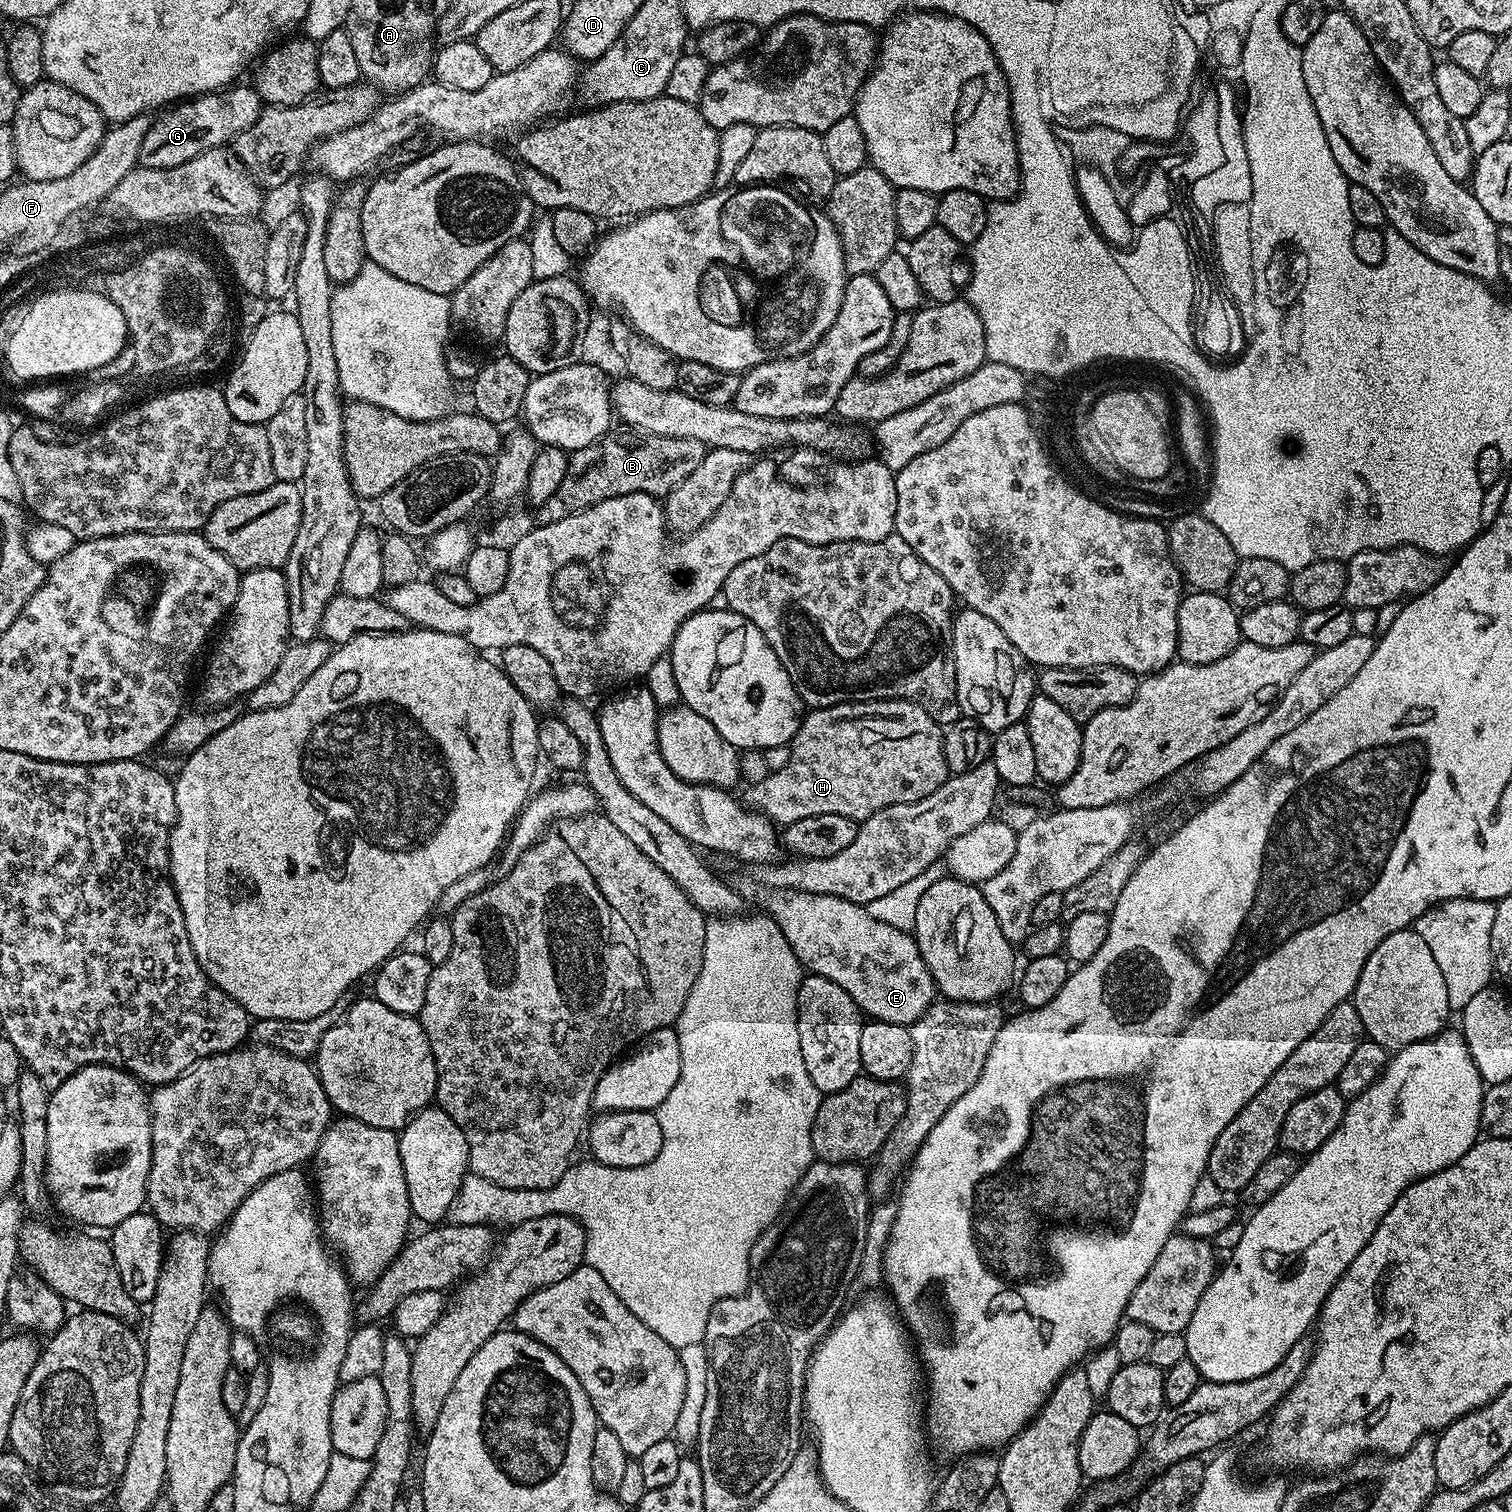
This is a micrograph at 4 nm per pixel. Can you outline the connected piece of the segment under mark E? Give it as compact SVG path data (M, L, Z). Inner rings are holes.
M752 880L738 884L740 895L748 902L756 896L764 907L761 909L776 921L786 942L790 942L801 965L811 975L838 982L865 1017L911 1026L937 999L936 983L912 932L886 926L878 916L870 915L865 905L846 898L758 887L757 881Z

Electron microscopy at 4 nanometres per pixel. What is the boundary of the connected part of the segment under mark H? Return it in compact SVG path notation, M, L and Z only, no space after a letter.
M867 700L864 704L835 704L829 708L811 709L801 719L800 728L792 739L790 762L786 762L786 766L782 766L782 770L769 772L762 782L745 787L742 800L749 809L763 812L777 826L787 826L798 822L798 818L811 818L814 814L842 814L842 818L862 822L873 816L878 810L886 810L886 806L918 802L918 798L926 798L926 794L934 794L934 790L938 790L938 786L942 786L948 781L949 775L944 757L944 734L941 725L936 724L934 718L930 718L930 714L926 714L926 710L922 710L917 704L911 704L908 700Z

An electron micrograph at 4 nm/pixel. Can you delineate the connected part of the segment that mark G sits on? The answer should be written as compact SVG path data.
M244 82L218 92L206 92L171 110L161 111L153 119L146 138L142 138L139 167L182 166L182 162L190 162L190 158L198 158L198 154L206 150L231 145L236 136L242 134L242 130L250 130L250 126L254 126L261 111L262 101L255 87L248 85L247 88Z

